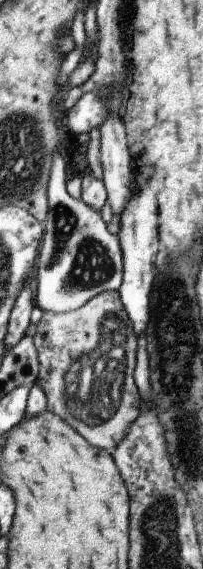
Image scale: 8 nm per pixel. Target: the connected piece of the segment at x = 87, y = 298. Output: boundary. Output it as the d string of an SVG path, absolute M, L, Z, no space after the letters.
M60 154L55 155L50 173L50 218L46 220L44 238L41 242L40 256L37 260L35 282L35 301L40 310L56 314L70 313L86 306L99 294L119 291L125 273L125 257L121 238L112 233L102 220L100 211L89 207L82 199L76 200L66 190L66 179L62 175L68 172Z

